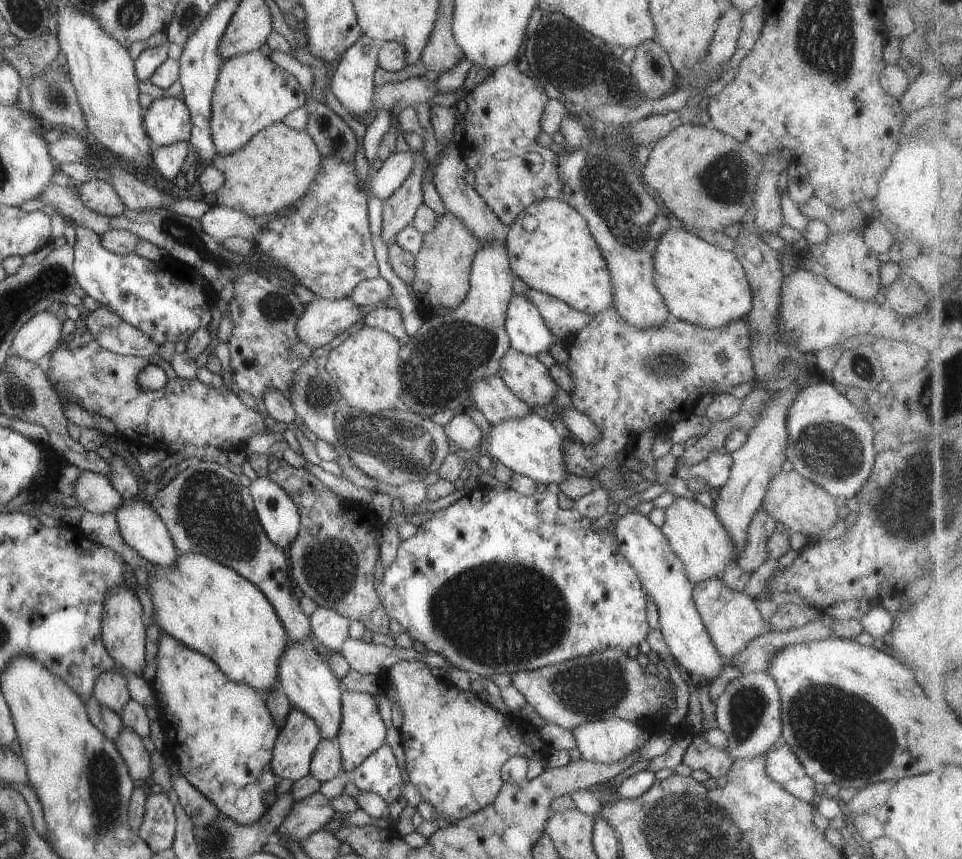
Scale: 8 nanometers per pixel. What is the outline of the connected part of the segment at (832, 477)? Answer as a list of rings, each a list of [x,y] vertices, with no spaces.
[[[821,380],[820,382],[811,382],[808,386],[800,389],[792,406],[788,408],[786,430],[788,430],[786,456],[793,464],[793,470],[804,478],[816,482],[818,486],[822,486],[826,492],[830,492],[840,502],[855,496],[874,470],[877,455],[874,430],[868,424],[865,415],[846,398],[842,389],[836,388],[835,384]]]

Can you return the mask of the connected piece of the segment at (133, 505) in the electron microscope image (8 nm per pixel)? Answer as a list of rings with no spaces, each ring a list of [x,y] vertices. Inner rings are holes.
[[[140,498],[138,500],[128,499],[120,504],[120,508],[114,512],[114,516],[116,516],[116,522],[118,522],[120,536],[142,558],[153,565],[174,566],[176,556],[180,556],[181,552],[174,544],[172,536],[168,534],[168,528],[162,522],[162,518],[156,514],[150,503]]]

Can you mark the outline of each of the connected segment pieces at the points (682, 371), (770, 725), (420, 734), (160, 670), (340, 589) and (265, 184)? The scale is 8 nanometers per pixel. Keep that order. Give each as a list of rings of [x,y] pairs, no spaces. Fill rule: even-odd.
[[[608,308],[598,312],[580,332],[568,334],[564,338],[564,347],[569,353],[569,360],[565,364],[575,384],[569,393],[570,400],[576,410],[594,420],[602,434],[594,446],[584,446],[572,433],[563,434],[562,450],[566,472],[590,479],[604,468],[618,468],[620,464],[616,456],[630,455],[638,436],[644,430],[650,428],[655,433],[672,430],[677,422],[693,413],[693,408],[701,396],[717,397],[734,386],[755,381],[754,361],[750,352],[752,332],[747,316],[712,330],[677,319],[676,322],[666,320],[658,328],[642,330],[624,320],[616,309]]]
[[[766,671],[749,672],[727,684],[716,704],[718,728],[728,739],[726,752],[733,761],[741,758],[756,758],[769,751],[782,734],[780,718],[780,690],[776,680]]]
[[[399,660],[396,664],[390,666],[389,670],[386,672],[387,676],[380,676],[380,688],[384,688],[388,692],[387,696],[391,704],[396,704],[400,706],[402,712],[403,720],[401,727],[398,729],[400,734],[401,746],[404,750],[406,756],[406,772],[410,782],[416,786],[418,791],[422,796],[422,801],[430,804],[434,808],[434,817],[432,819],[437,819],[439,822],[450,823],[454,821],[459,821],[460,819],[470,816],[479,810],[482,810],[485,806],[488,806],[495,798],[503,785],[502,776],[500,770],[504,766],[504,762],[508,762],[513,756],[524,756],[528,760],[528,779],[533,779],[534,777],[542,774],[544,772],[544,763],[549,758],[552,752],[550,744],[544,742],[540,736],[538,736],[539,731],[534,726],[529,726],[527,723],[521,719],[517,719],[508,711],[504,710],[500,706],[493,706],[487,703],[485,700],[478,698],[474,692],[470,689],[460,689],[456,687],[453,682],[450,682],[446,678],[438,678],[432,674],[430,667],[426,666],[424,662],[418,662],[417,660]]]
[[[168,633],[160,637],[157,671],[152,687],[157,692],[160,706],[158,720],[167,735],[167,753],[179,764],[180,773],[214,803],[220,814],[229,816],[242,826],[256,824],[268,810],[265,797],[268,794],[277,796],[276,788],[281,782],[271,767],[273,748],[281,728],[268,710],[265,695],[246,684],[230,680],[208,656]]]
[[[274,458],[269,464],[269,478],[272,482],[280,484],[284,488],[284,492],[292,497],[301,516],[300,532],[298,532],[296,540],[292,540],[291,548],[288,550],[296,592],[312,598],[318,607],[331,608],[352,621],[363,622],[368,630],[372,630],[373,634],[390,634],[391,617],[386,614],[386,610],[378,598],[378,590],[376,590],[378,583],[374,577],[380,544],[371,532],[378,531],[384,526],[376,512],[371,506],[341,498],[303,466],[292,466],[284,459]]]
[[[282,121],[272,123],[250,138],[240,150],[236,150],[236,152],[232,152],[228,156],[216,154],[212,158],[211,165],[216,170],[220,170],[224,174],[224,178],[226,178],[224,186],[216,192],[217,204],[232,208],[232,210],[240,210],[240,212],[253,217],[277,212],[286,208],[286,206],[290,206],[290,204],[294,204],[294,202],[298,202],[302,196],[306,196],[310,184],[318,176],[320,162],[322,162],[321,152],[308,131],[288,128]]]

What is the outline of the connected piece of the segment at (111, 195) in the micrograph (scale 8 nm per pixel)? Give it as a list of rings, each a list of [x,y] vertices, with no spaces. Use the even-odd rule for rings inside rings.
[[[91,179],[87,182],[76,184],[75,191],[82,204],[88,210],[109,216],[120,216],[126,210],[126,206],[118,192],[112,188],[112,184],[101,179]]]

